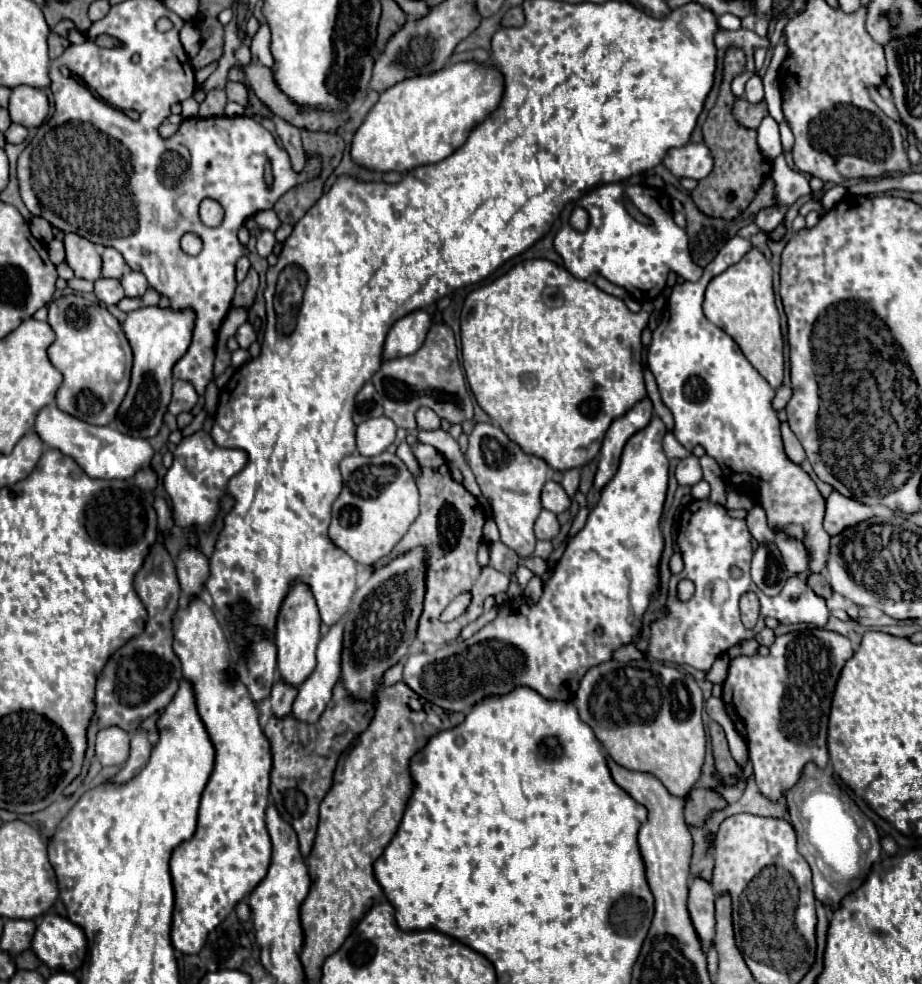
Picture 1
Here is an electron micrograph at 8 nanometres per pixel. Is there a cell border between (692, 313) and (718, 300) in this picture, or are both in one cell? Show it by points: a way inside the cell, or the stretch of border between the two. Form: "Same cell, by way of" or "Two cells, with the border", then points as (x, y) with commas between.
Two cells, with the border (746, 253), (738, 263), (730, 265), (726, 271), (710, 281), (703, 302), (703, 312), (708, 321), (714, 323), (722, 331), (725, 331), (742, 350)

